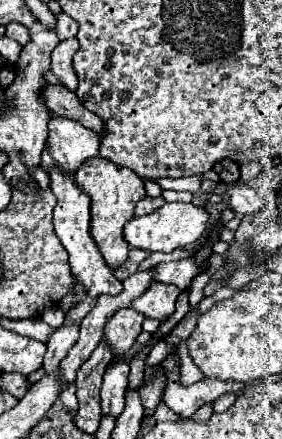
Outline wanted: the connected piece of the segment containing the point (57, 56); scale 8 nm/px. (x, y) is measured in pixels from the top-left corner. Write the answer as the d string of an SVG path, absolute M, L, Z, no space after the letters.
M69 38L65 42L59 42L57 48L51 52L51 72L61 78L65 88L69 88L73 92L77 90L77 84L79 84L77 74L73 72L73 64L71 64L77 48L79 48L79 40Z

